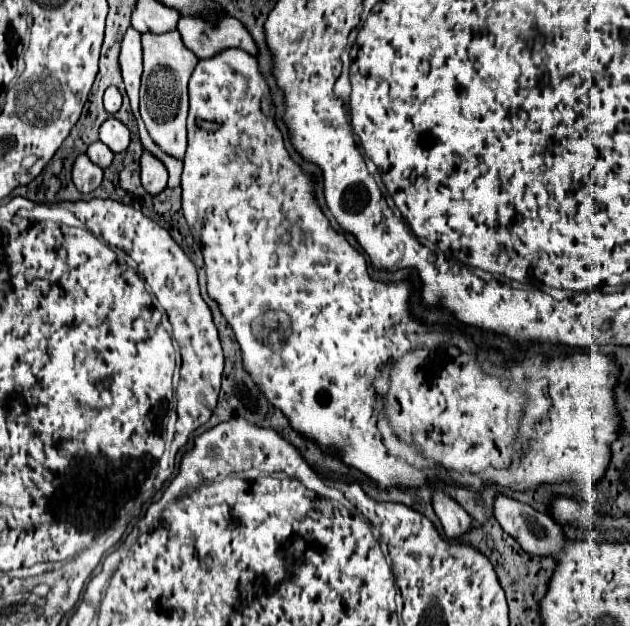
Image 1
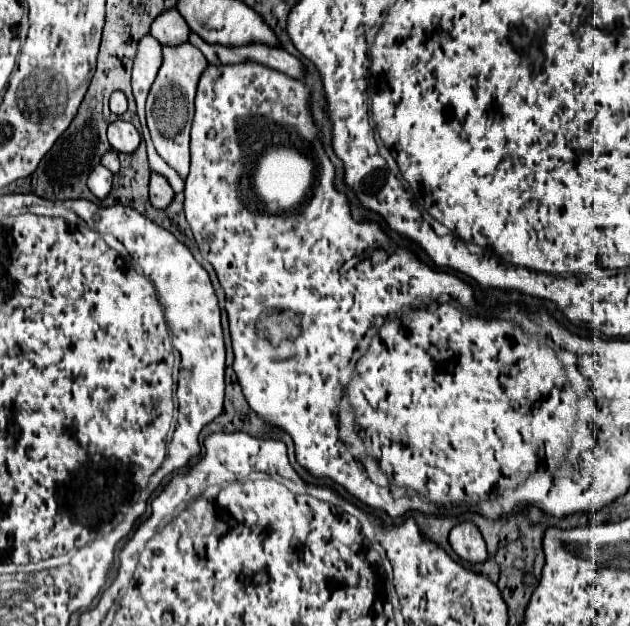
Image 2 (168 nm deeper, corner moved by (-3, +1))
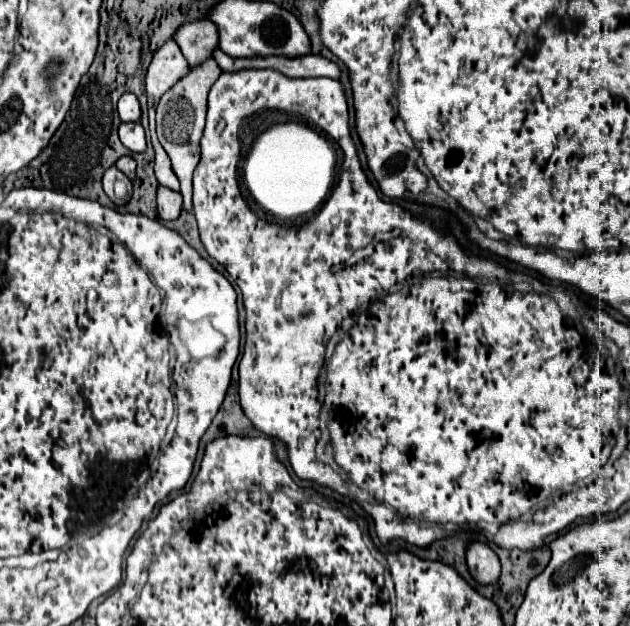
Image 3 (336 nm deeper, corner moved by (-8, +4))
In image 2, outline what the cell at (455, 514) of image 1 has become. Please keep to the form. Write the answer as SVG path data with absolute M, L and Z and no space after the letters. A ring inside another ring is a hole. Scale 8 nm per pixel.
M461 523L461 525L453 527L453 531L449 535L449 543L451 543L453 551L469 563L485 563L489 559L485 541L473 523Z

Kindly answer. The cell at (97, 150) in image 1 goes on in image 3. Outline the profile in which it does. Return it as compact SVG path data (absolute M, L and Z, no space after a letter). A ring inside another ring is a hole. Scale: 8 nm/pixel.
M124 156L124 158L116 160L116 168L118 168L120 172L124 172L124 174L132 180L132 178L134 178L134 170L136 170L136 162L134 162L132 156Z

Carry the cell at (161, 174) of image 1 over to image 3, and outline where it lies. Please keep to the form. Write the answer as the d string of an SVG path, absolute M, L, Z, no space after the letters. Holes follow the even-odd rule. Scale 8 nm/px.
M158 186L158 216L162 220L174 220L182 210L182 194L168 190L166 186Z

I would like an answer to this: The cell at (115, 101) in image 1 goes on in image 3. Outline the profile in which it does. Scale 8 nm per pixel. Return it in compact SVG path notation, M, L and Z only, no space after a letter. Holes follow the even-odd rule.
M122 94L118 102L118 112L122 122L136 122L140 118L140 104L134 94Z

